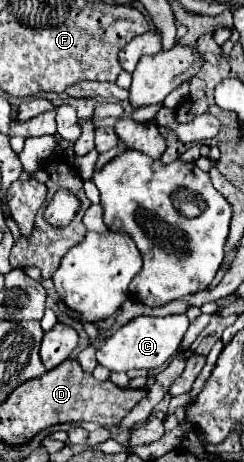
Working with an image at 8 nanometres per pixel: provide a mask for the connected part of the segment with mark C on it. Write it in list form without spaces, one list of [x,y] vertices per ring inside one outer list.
[[[176,314],[176,316],[164,316],[164,318],[154,318],[154,316],[138,316],[118,328],[110,338],[100,342],[96,358],[98,364],[106,366],[112,372],[128,372],[132,368],[160,368],[180,346],[186,330],[188,330],[188,316],[186,314]]]

